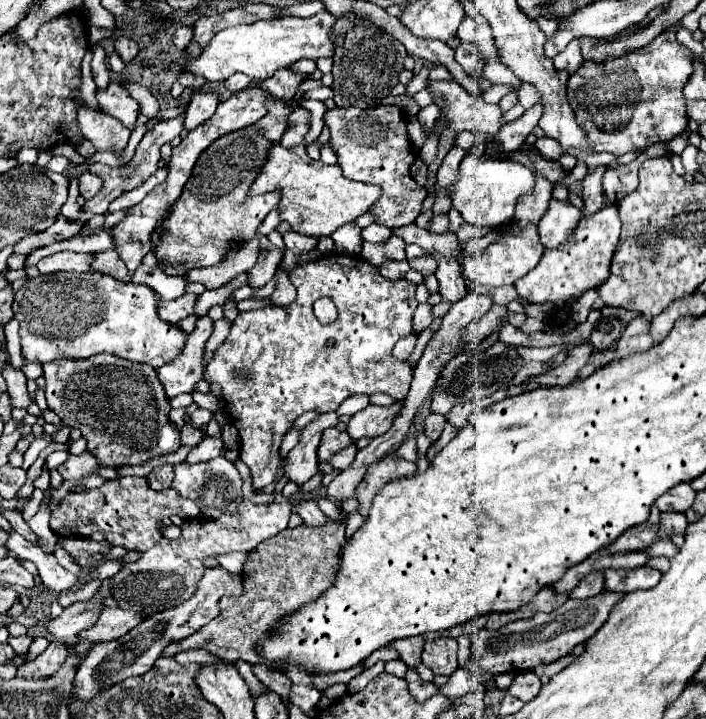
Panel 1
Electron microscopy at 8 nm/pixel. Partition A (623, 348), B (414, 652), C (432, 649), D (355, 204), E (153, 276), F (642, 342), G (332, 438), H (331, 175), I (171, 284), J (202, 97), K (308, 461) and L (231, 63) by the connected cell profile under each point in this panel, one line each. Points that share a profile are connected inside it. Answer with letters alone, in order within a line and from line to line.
A F
B
C
D H
E I
G
J
K
L

